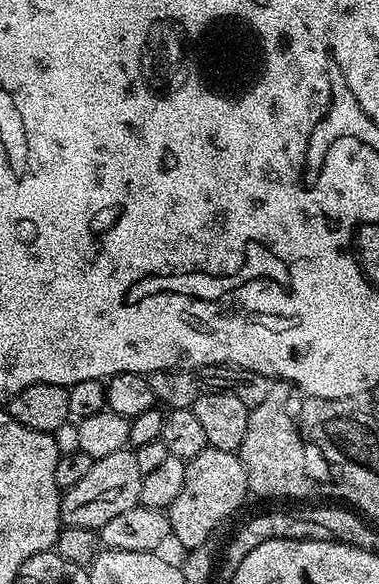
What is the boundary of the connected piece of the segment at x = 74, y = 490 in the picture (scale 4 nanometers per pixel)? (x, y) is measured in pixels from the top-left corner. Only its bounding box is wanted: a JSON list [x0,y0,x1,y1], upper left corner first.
[59,447,143,529]

